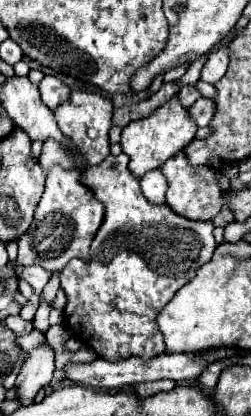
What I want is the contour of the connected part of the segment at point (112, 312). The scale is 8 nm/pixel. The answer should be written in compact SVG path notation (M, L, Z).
M124 153L108 155L96 167L84 167L82 181L104 203L106 215L92 241L90 261L74 258L60 273L60 286L68 297L68 303L64 307L66 323L78 339L84 339L84 343L90 345L94 353L106 361L118 361L132 355L148 359L164 355L164 335L156 325L156 317L160 315L160 309L164 309L164 305L176 295L176 291L196 275L198 267L210 261L216 249L212 235L214 223L180 217L166 203L148 203L140 191L140 179L132 177L132 173L128 171L128 155Z

